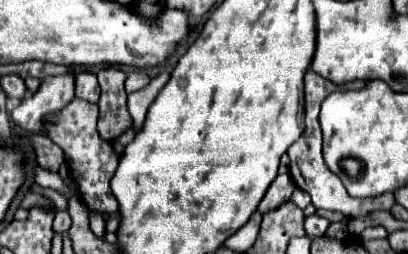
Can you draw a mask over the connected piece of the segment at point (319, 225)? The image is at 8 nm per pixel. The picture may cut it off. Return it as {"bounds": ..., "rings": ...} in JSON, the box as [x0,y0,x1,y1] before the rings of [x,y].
{"bounds":[305,214,329,238],"rings":[[[311,214],[305,218],[305,230],[307,230],[307,236],[313,238],[313,236],[323,236],[329,228],[329,220],[327,218],[321,218],[317,214]]]}

